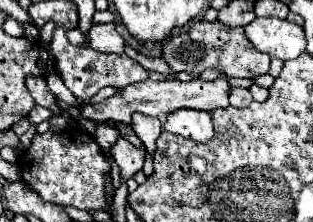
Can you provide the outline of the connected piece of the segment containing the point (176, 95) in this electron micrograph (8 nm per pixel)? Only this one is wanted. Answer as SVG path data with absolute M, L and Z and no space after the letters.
M220 76L212 82L206 80L190 80L190 82L180 82L180 80L162 80L162 82L138 82L138 84L130 84L124 90L118 90L112 98L98 102L98 104L88 104L82 108L82 116L96 120L96 122L122 122L122 124L132 124L132 114L140 112L144 116L166 116L174 110L180 108L192 108L192 110L204 110L204 112L212 112L216 108L226 108L228 106L228 92L230 92L230 84L226 82L226 76Z

